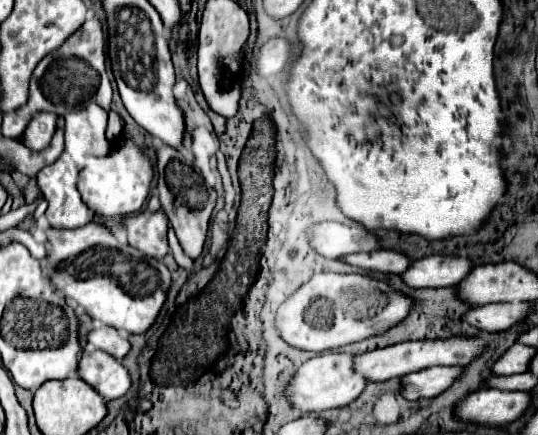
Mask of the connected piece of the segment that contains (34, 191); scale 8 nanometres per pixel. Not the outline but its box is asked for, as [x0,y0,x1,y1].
[23,177,41,205]

